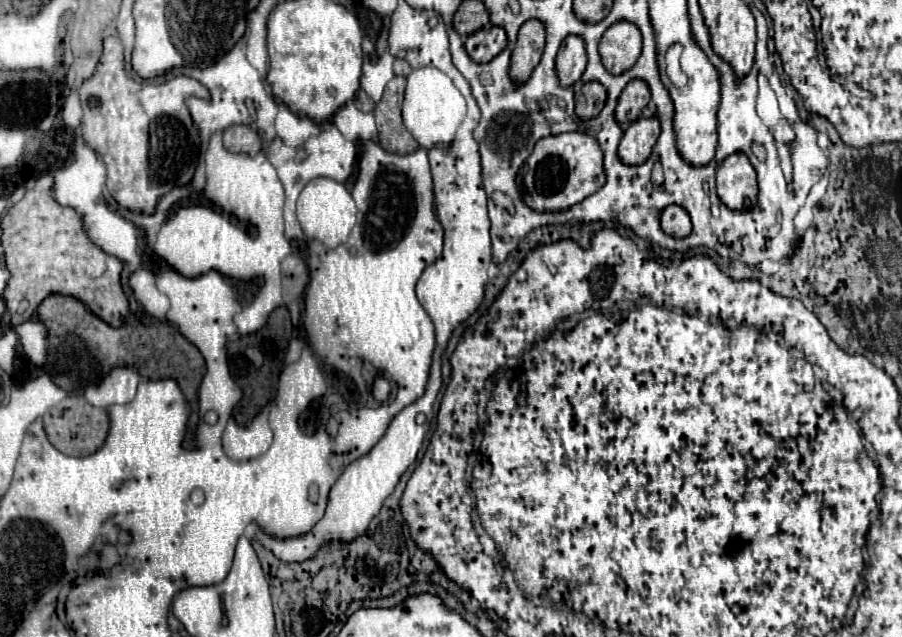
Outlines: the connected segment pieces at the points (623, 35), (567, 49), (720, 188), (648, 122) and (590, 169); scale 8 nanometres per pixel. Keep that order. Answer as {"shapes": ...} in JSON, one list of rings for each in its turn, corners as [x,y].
{"shapes":[[[[619,21],[611,25],[601,37],[599,53],[603,67],[611,75],[621,75],[629,71],[641,55],[641,31],[629,21]]],[[[569,35],[555,59],[555,71],[561,87],[571,87],[575,81],[581,79],[587,65],[587,53],[585,43],[577,35]]],[[[745,153],[729,155],[717,169],[717,195],[733,211],[757,205],[757,175]]],[[[637,119],[629,125],[629,129],[623,133],[623,139],[619,143],[619,159],[625,165],[641,165],[647,161],[647,157],[653,151],[653,145],[659,137],[659,119]]],[[[585,133],[549,135],[535,143],[523,167],[523,201],[533,211],[567,211],[605,185],[603,153],[599,143]]]]}

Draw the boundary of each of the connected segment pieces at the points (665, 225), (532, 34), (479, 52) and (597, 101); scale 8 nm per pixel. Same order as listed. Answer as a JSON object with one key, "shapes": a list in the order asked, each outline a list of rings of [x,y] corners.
{"shapes":[[[[669,205],[661,213],[661,229],[671,237],[681,239],[691,233],[691,219],[687,217],[687,211],[683,207]]],[[[527,21],[519,29],[519,39],[513,47],[511,53],[511,67],[509,67],[509,77],[513,83],[525,83],[533,69],[537,67],[541,55],[543,55],[543,45],[545,45],[545,29],[541,21]]],[[[483,27],[467,37],[465,51],[475,63],[489,63],[507,45],[507,35],[501,27]]],[[[597,81],[585,83],[581,87],[581,91],[575,93],[575,113],[581,121],[589,121],[593,117],[597,117],[605,105],[607,99],[607,91],[603,89],[603,85],[599,85]]]]}

